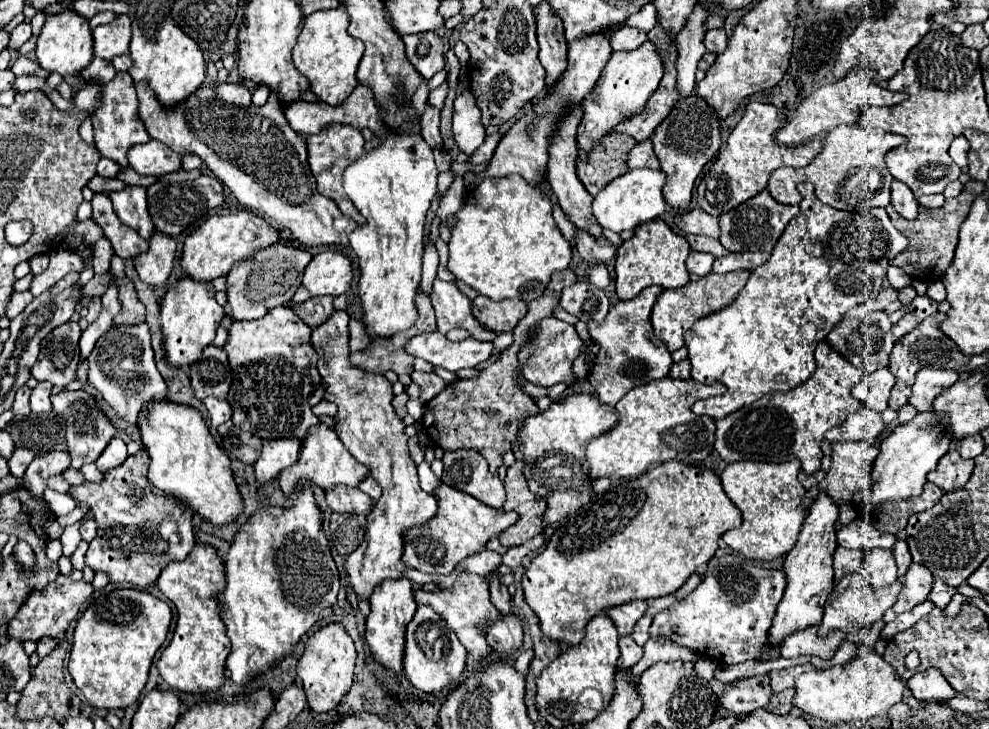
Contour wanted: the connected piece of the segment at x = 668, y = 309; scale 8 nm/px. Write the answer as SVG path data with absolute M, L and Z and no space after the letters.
M739 270L739 272L729 272L729 274L713 274L709 272L707 276L699 278L697 282L689 282L681 288L675 288L675 290L665 290L655 306L653 306L653 314L651 314L651 324L653 324L653 330L655 334L667 344L667 348L673 352L673 350L679 350L685 346L685 338L683 334L691 328L691 324L699 318L705 318L713 312L719 312L723 310L725 306L729 306L739 290L745 286L745 282L749 280L749 272L747 270Z

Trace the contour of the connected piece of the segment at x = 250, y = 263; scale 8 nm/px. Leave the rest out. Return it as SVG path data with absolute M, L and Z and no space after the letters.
M277 242L259 250L249 260L237 262L227 274L227 302L229 302L227 318L235 322L255 320L265 316L275 306L289 304L295 290L301 286L303 270L311 262L311 258L313 256L301 248Z

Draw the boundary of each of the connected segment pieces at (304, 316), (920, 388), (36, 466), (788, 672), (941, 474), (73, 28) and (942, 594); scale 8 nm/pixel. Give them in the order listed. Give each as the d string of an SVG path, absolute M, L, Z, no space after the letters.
M317 296L317 298L309 298L299 306L293 306L295 314L299 314L299 318L303 322L307 322L311 328L323 324L329 320L329 316L333 314L333 298L331 296Z
M935 368L919 370L909 404L913 404L917 412L929 412L933 400L939 394L943 394L949 386L953 386L957 380L959 380L959 374L955 370L935 370Z
M43 452L43 454L35 456L23 476L27 492L33 498L43 498L43 492L47 488L47 478L61 474L67 468L69 468L67 452Z
M813 664L795 666L795 668L785 668L785 670L773 670L773 672L771 672L771 688L773 688L773 692L777 694L777 692L783 692L783 690L787 690L787 688L793 688L797 676L803 674L803 672L811 672L811 670L821 672L821 668L817 668L817 666L813 666Z
M949 450L937 464L933 472L927 474L927 480L939 486L943 492L957 492L971 478L973 460L963 460L957 450Z
M65 10L61 14L47 16L47 22L37 38L35 54L37 54L37 62L47 72L57 72L61 76L79 76L93 60L89 20L85 20L83 16L79 16L73 10Z
M935 580L935 582L933 582L933 590L931 590L931 594L929 594L929 600L931 600L937 608L943 610L943 608L951 602L951 598L953 598L955 592L957 592L957 588L951 588L951 586L947 586L945 582Z

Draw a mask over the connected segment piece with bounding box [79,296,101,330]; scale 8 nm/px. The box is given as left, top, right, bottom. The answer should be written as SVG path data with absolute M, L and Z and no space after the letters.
M95 296L95 298L91 298L87 306L89 306L89 312L87 312L87 316L85 316L85 318L83 318L81 322L79 322L83 330L85 330L85 328L87 328L89 324L93 324L93 322L95 322L95 318L99 316L99 310L101 310L101 302L99 302L99 296Z

